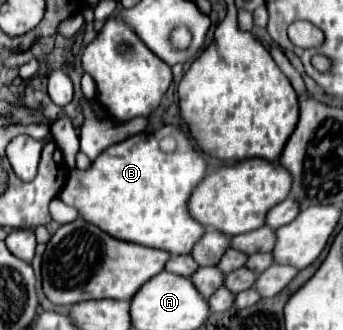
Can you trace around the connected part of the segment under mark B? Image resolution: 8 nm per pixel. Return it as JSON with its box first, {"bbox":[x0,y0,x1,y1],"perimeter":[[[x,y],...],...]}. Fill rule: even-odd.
{"bbox":[60,125,208,255],"perimeter":[[[164,125],[156,131],[142,131],[122,143],[110,145],[110,149],[100,153],[86,171],[74,169],[72,173],[80,177],[84,189],[80,191],[72,185],[70,173],[68,185],[60,191],[60,199],[76,207],[86,221],[112,233],[112,237],[168,249],[172,255],[184,255],[190,253],[206,233],[204,225],[200,225],[188,211],[188,199],[194,187],[206,177],[206,169],[208,163],[194,147],[190,135],[178,125]],[[166,137],[174,137],[176,141],[172,153],[160,149],[160,141]]]}

